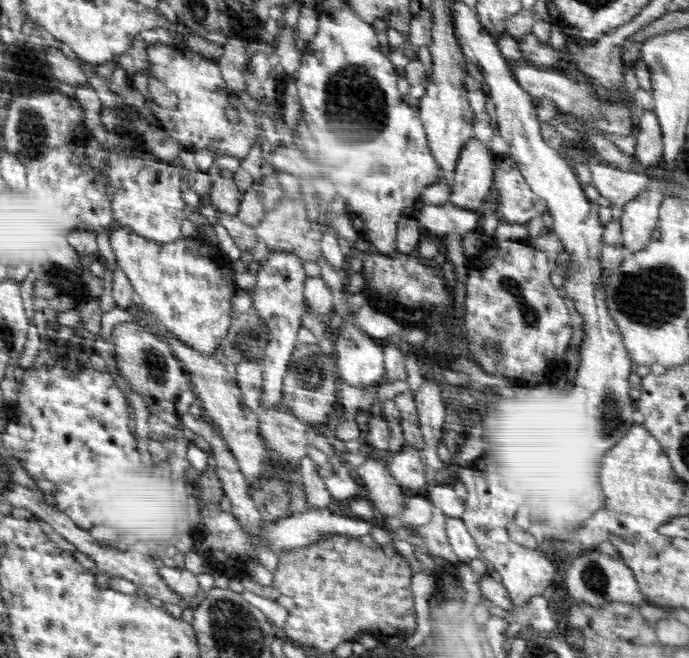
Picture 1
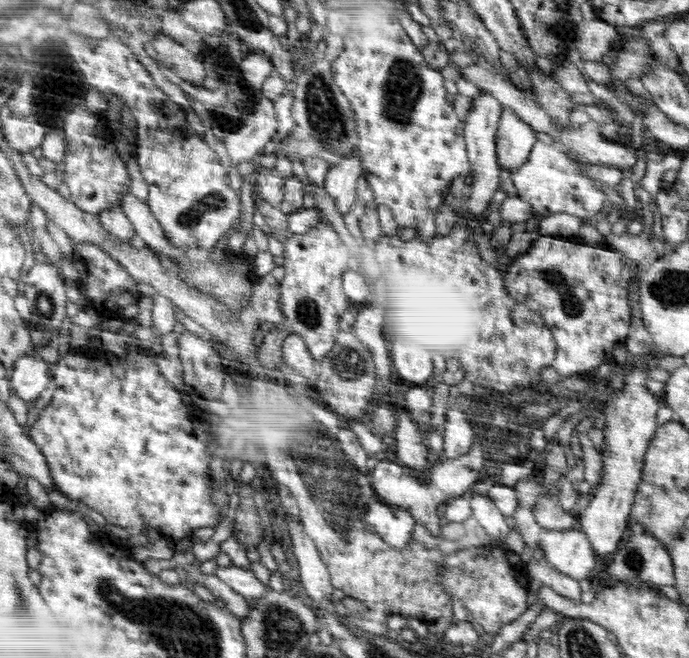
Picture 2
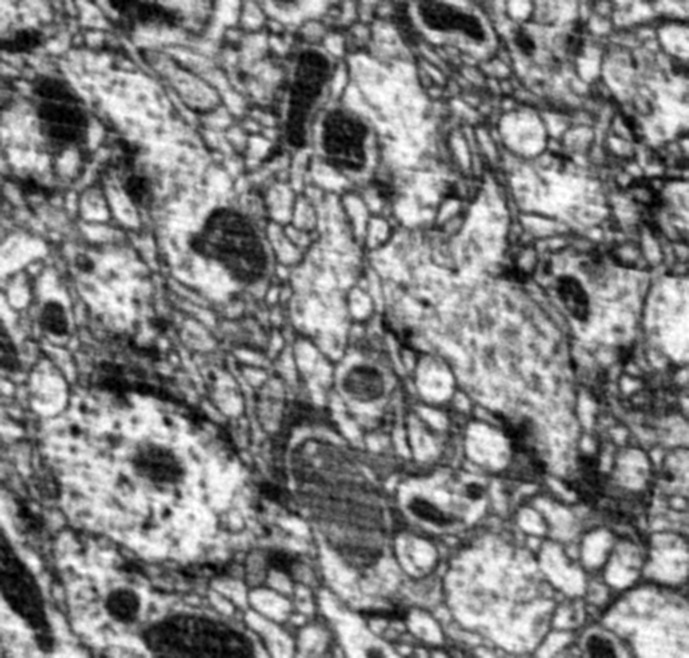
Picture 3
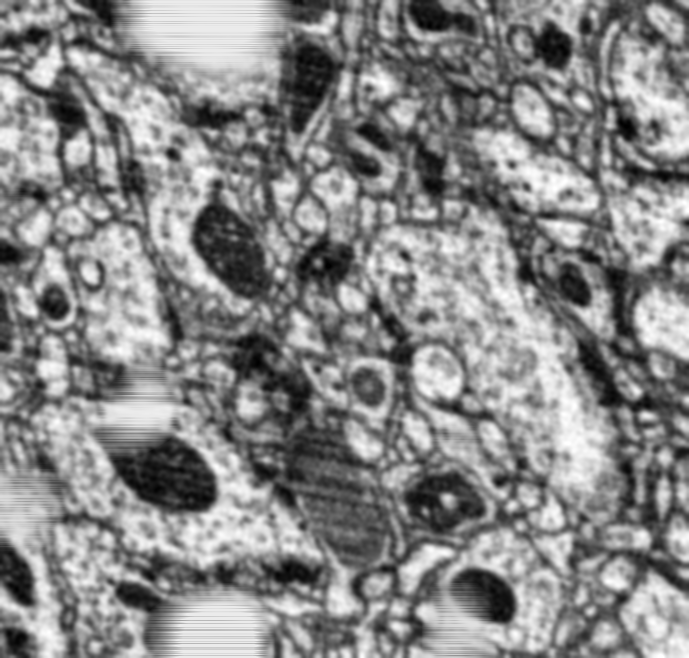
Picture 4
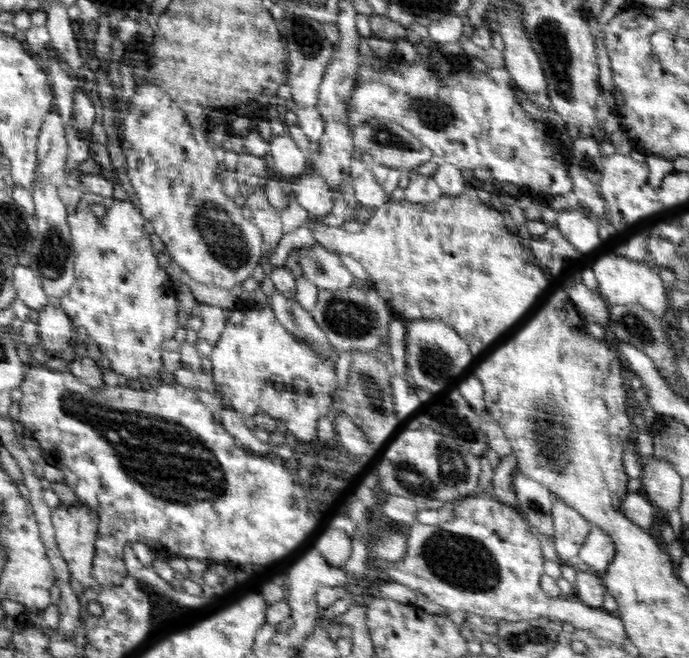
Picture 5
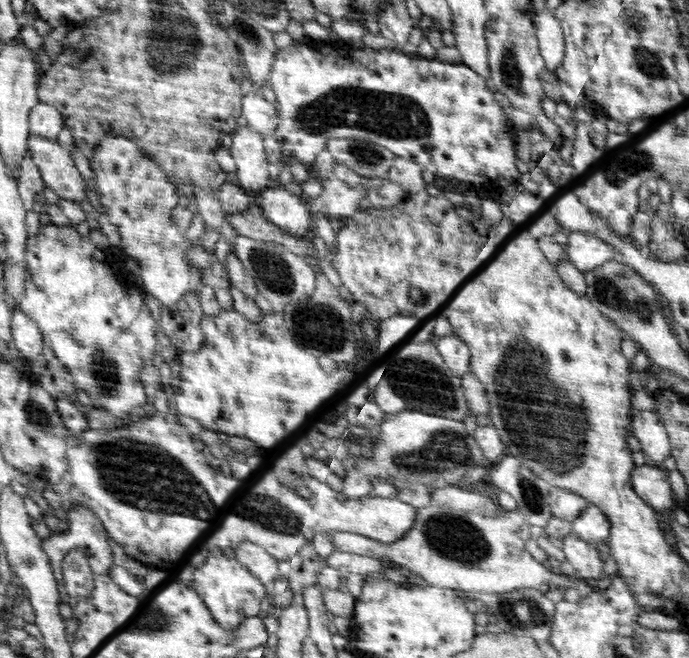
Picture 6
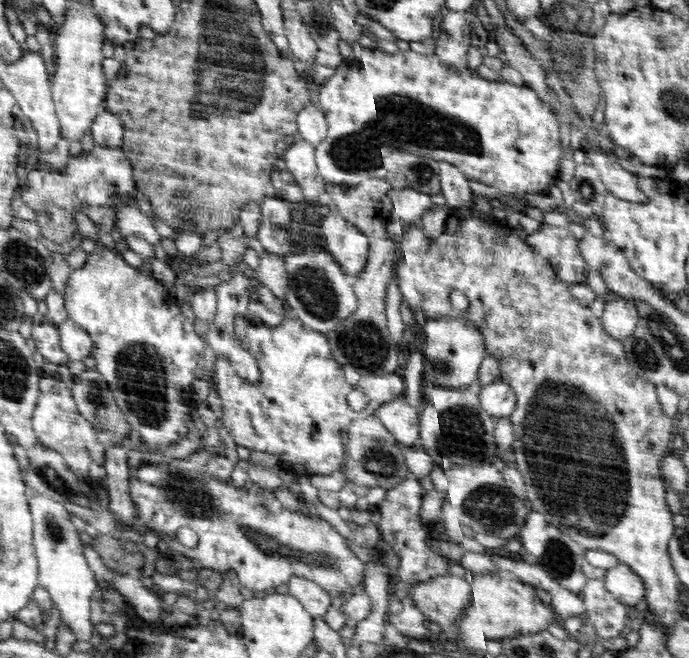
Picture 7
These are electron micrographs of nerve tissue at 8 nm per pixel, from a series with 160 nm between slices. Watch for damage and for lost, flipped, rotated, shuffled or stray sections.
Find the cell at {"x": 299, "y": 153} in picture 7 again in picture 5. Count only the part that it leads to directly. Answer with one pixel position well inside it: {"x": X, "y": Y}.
{"x": 285, "y": 158}

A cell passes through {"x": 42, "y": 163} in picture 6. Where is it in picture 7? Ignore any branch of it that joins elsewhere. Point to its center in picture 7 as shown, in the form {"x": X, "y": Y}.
{"x": 132, "y": 223}

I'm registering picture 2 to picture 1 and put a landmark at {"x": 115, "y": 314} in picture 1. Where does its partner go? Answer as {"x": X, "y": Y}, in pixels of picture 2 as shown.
{"x": 153, "y": 310}

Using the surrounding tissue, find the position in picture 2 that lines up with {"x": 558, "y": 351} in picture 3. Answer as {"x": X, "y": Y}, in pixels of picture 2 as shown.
{"x": 548, "y": 336}

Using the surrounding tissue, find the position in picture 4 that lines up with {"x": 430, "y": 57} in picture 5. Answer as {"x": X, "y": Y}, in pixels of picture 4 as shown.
{"x": 437, "y": 76}

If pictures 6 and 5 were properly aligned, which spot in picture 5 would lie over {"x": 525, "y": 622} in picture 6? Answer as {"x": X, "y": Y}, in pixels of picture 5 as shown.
{"x": 530, "y": 648}

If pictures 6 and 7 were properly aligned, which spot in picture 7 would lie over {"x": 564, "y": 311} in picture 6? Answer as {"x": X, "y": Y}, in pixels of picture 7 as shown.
{"x": 603, "y": 374}

